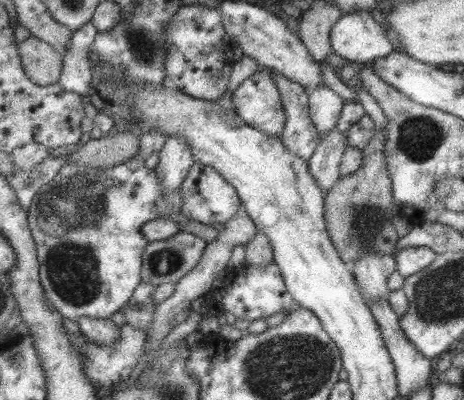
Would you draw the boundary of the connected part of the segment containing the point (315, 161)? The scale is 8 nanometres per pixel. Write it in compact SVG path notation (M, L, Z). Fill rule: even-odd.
M334 128L319 142L312 156L308 158L307 170L321 191L330 190L338 182L340 178L338 165L340 165L346 147L346 134Z

